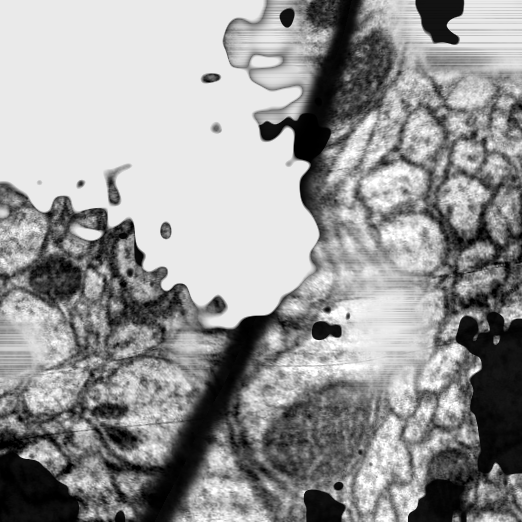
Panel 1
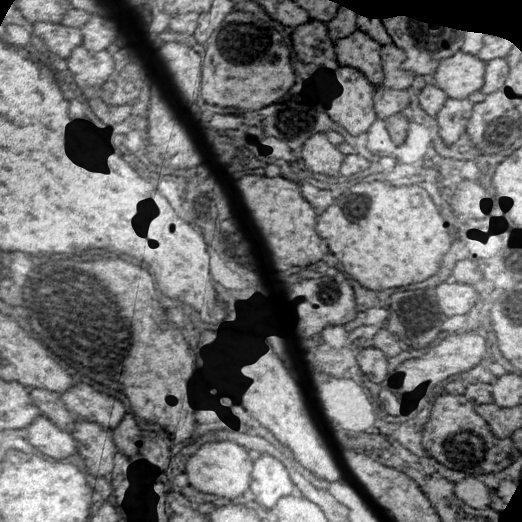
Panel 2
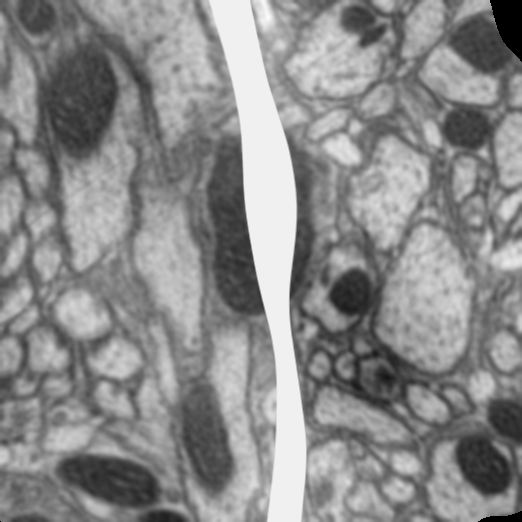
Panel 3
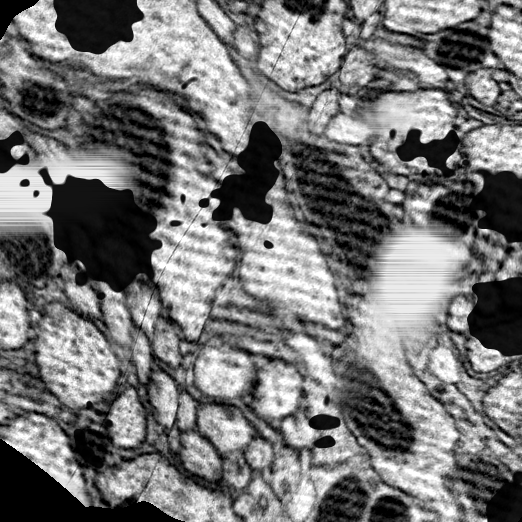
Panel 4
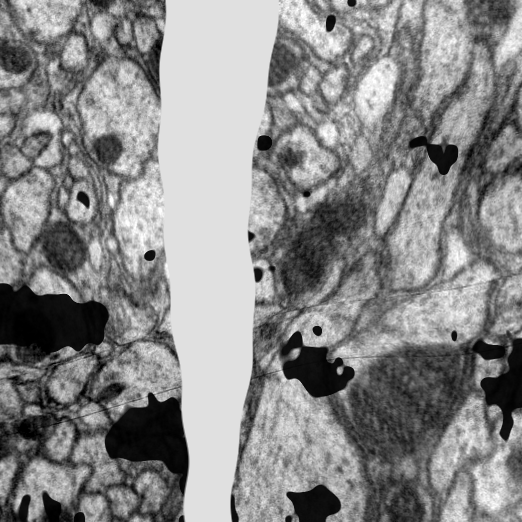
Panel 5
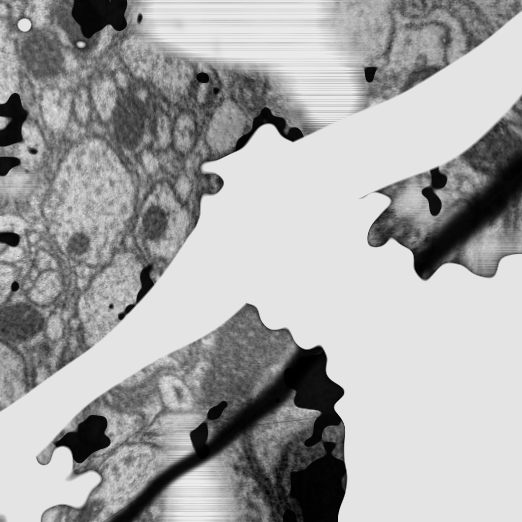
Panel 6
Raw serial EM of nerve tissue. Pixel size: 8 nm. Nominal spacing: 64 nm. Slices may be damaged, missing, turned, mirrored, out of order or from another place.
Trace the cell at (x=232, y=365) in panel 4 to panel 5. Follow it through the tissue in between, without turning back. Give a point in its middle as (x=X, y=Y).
(x=507, y=202)

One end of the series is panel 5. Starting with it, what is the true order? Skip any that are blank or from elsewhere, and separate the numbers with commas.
5, 2, 6, 1, 3, 4

